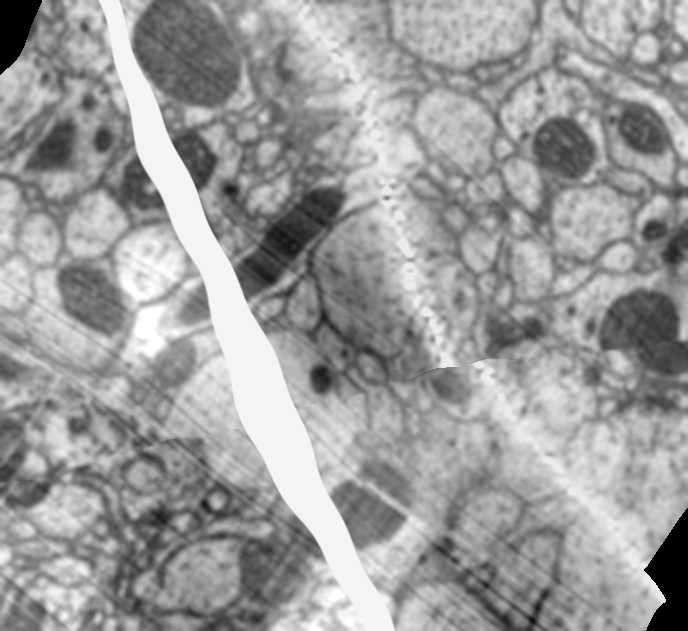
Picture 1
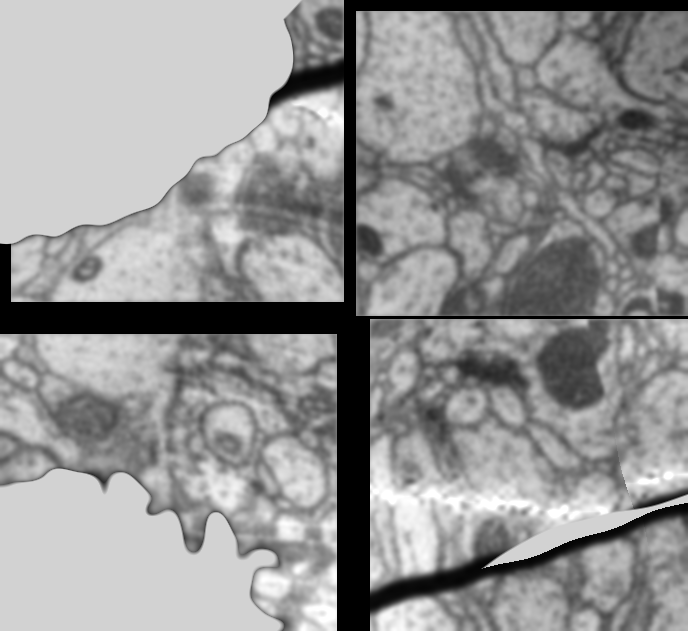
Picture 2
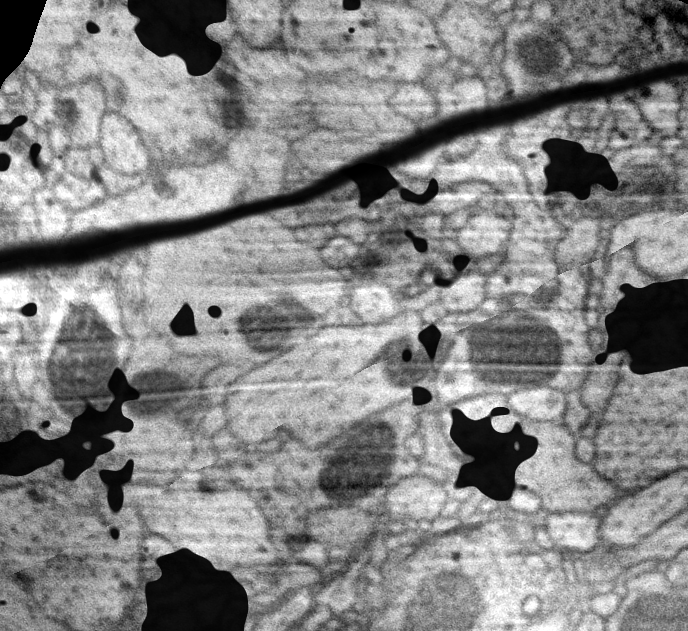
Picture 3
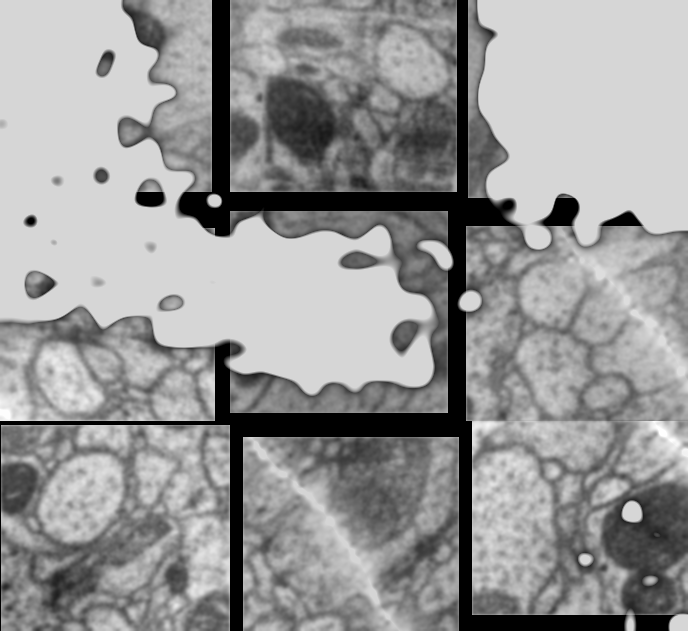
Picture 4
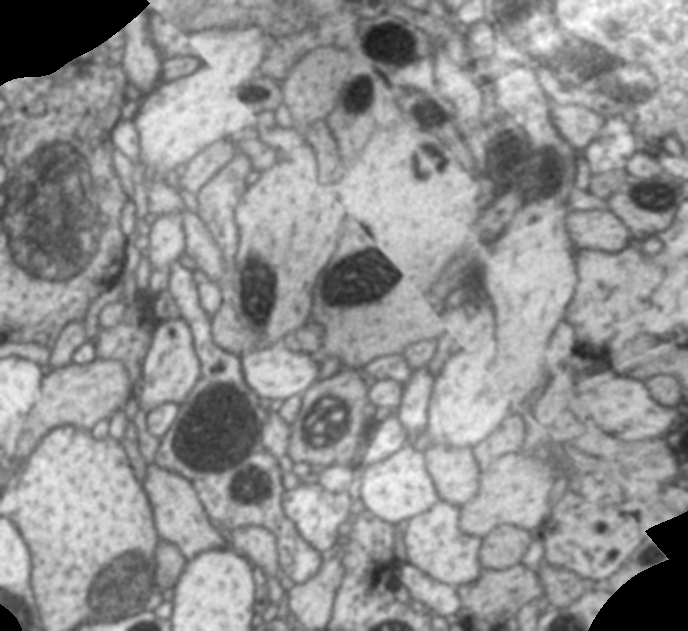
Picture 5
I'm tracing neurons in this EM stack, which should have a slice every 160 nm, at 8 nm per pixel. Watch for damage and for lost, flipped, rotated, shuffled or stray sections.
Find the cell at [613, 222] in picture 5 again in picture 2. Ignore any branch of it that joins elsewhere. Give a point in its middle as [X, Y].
[302, 473]

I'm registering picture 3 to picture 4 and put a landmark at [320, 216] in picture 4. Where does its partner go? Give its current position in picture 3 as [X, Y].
[246, 574]

